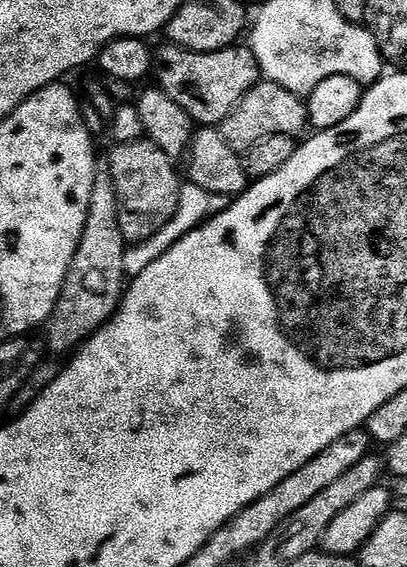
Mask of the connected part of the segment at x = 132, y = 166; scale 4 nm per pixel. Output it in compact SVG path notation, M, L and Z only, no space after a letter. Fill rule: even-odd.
M147 138L132 144L115 144L112 149L109 171L117 190L121 234L128 245L144 244L177 214L180 169L178 172L176 161Z

